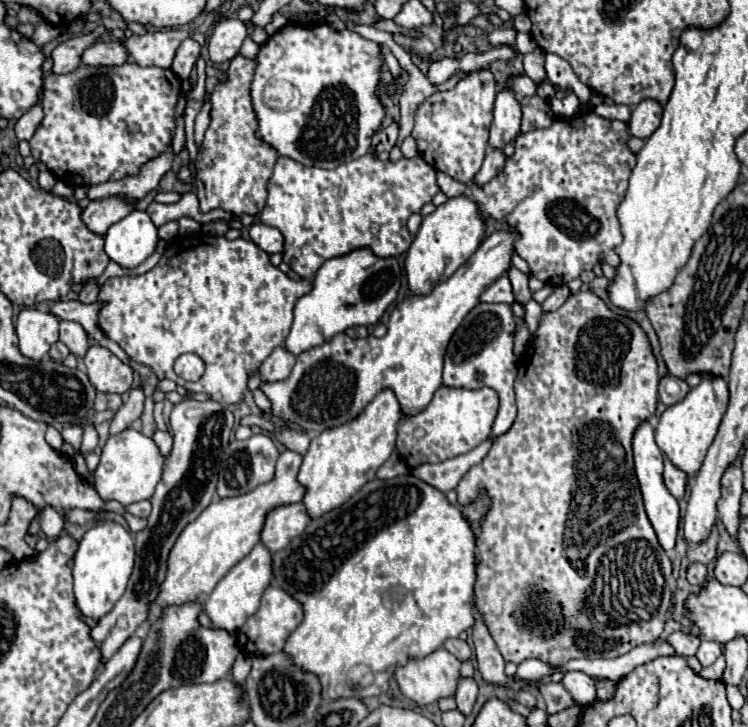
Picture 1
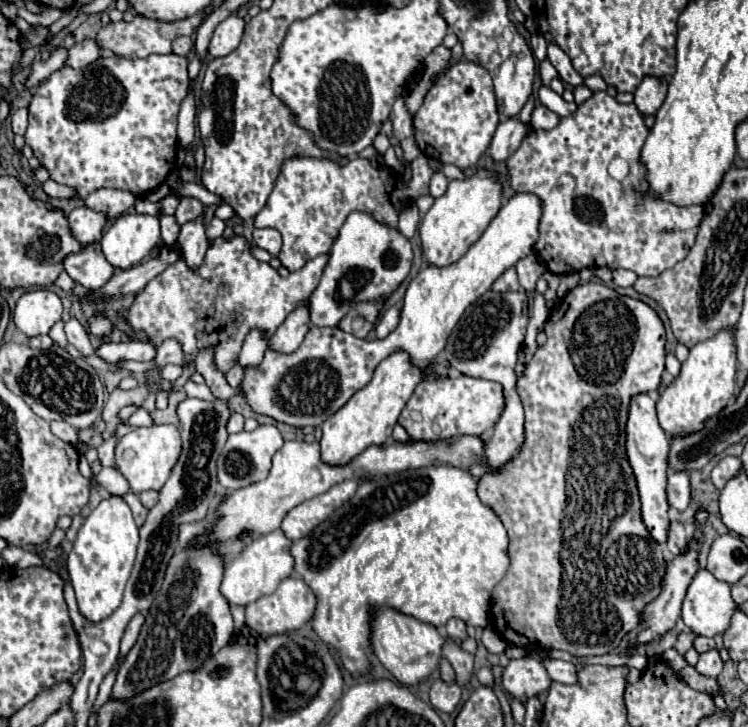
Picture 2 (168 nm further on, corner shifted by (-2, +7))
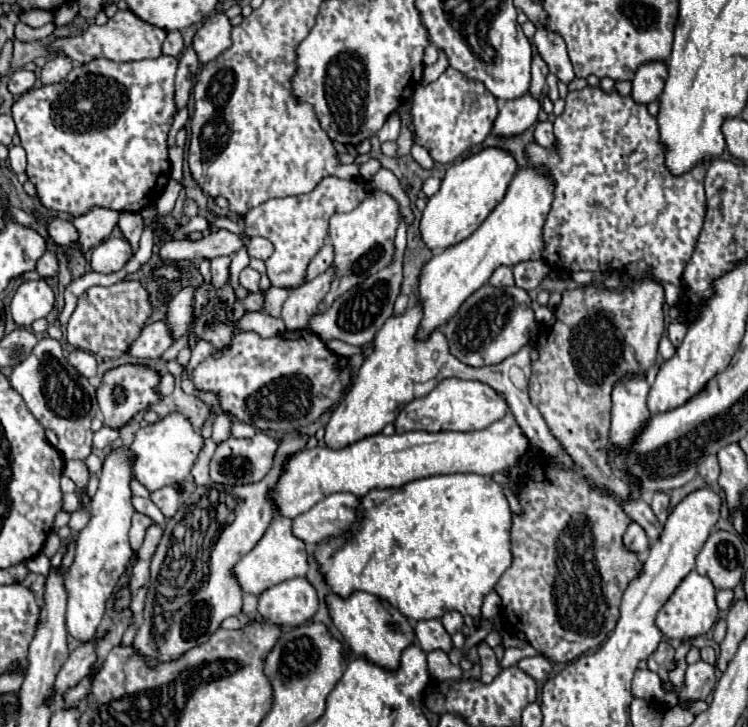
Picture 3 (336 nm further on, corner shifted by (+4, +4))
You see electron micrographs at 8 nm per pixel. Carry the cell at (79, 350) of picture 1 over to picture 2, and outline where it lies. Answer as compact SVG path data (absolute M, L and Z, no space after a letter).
M69 319L69 321L65 323L65 333L67 333L67 341L69 341L71 345L75 345L81 355L89 357L89 355L95 353L93 345L91 345L91 341L89 341L89 333L85 331L85 327L83 327L77 319Z

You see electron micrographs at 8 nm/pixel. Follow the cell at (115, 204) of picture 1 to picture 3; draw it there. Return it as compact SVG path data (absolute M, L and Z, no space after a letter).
M55 218L47 224L47 230L51 234L51 238L59 244L59 246L73 246L79 242L79 230L73 226L73 222L63 220L63 218Z

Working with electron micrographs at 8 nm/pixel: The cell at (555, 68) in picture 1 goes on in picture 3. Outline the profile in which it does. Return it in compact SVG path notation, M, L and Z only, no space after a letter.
M541 28L533 36L533 44L535 44L539 56L549 66L549 72L553 72L561 82L569 84L575 78L573 66L571 66L571 60L567 56L567 48L565 48L561 36L555 36L555 32Z

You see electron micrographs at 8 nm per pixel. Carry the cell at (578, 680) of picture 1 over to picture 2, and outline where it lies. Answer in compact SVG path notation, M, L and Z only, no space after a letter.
M545 657L543 661L543 667L547 669L549 677L553 681L559 681L559 683L577 683L577 673L575 673L575 665L569 663L569 661L561 661L561 659L553 659L553 657Z

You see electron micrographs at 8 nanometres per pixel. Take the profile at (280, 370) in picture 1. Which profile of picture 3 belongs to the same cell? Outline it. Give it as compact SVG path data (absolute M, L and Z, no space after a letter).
M331 268L323 272L323 276L317 276L315 280L303 286L297 286L289 294L289 298L283 304L283 314L281 314L287 332L307 328L309 320L317 312L319 300L323 300L323 296L329 292L329 284L331 284Z

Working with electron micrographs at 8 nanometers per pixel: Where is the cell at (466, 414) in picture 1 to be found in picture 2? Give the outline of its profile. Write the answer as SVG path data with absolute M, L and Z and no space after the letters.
M457 375L419 383L405 409L401 411L399 425L419 441L437 441L457 435L483 435L495 427L503 409L505 397L499 383Z

